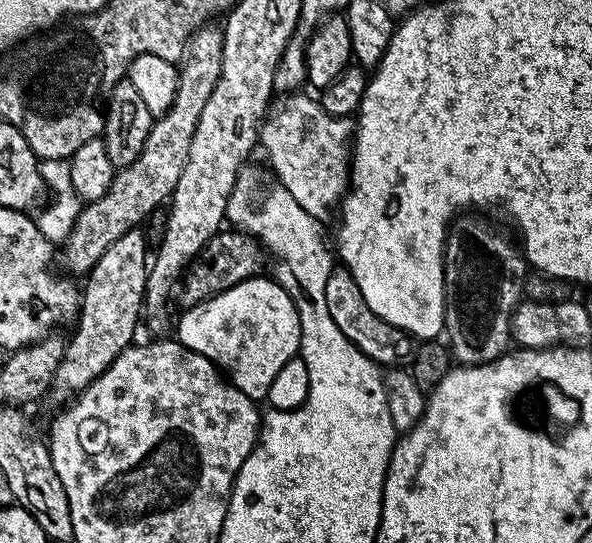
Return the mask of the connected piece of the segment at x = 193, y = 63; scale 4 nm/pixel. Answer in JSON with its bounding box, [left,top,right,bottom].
[62,25,223,276]

